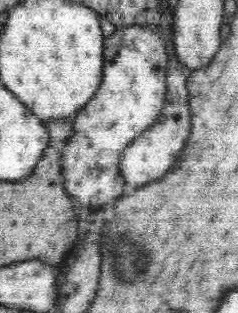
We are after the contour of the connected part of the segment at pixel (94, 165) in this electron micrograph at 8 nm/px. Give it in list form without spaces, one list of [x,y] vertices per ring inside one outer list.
[[[151,26],[117,27],[115,32],[104,40],[104,69],[101,84],[93,98],[79,110],[73,122],[73,132],[61,150],[65,188],[73,200],[81,206],[99,211],[104,204],[112,205],[127,192],[123,174],[120,174],[120,158],[125,148],[154,125],[161,115],[166,96],[166,77],[168,74],[165,47],[159,30]]]

